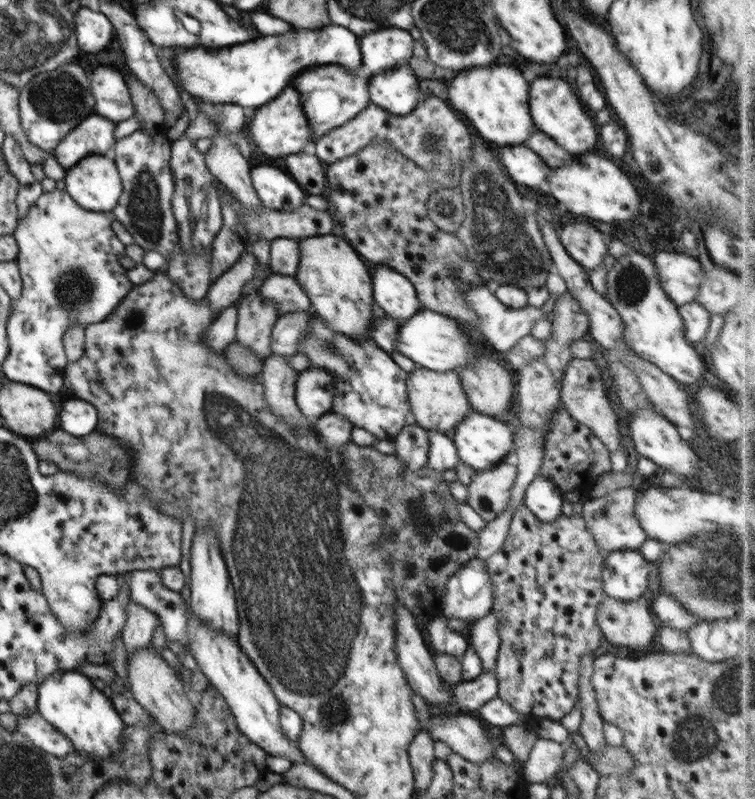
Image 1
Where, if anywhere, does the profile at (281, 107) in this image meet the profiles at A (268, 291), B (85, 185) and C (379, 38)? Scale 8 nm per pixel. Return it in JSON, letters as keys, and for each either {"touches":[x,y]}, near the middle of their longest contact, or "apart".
{"A":"apart","B":"apart","C":"apart"}

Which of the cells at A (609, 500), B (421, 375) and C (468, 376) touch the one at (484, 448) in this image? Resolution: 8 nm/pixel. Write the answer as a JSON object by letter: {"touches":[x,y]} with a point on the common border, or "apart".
{"A":"apart","B":{"touches":[459,421]},"C":{"touches":[482,413]}}

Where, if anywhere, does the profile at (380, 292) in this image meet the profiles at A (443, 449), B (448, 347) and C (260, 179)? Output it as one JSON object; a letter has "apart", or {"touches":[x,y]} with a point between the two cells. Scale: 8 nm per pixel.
{"A":"apart","B":{"touches":[412,316]},"C":"apart"}

